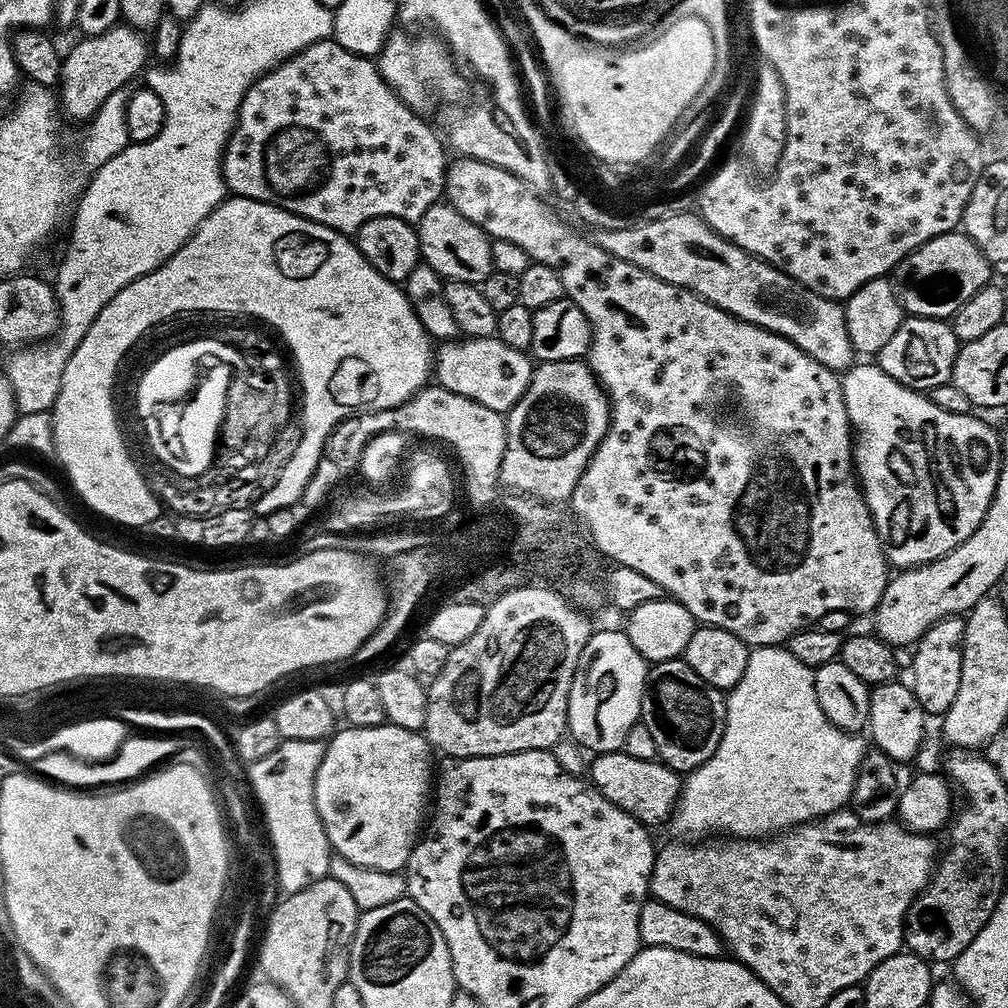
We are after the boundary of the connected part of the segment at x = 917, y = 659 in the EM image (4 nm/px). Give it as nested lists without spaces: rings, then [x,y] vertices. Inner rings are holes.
[[[963,615],[947,616],[930,626],[930,630],[926,630],[914,645],[916,653],[912,656],[910,687],[925,713],[932,715],[933,712],[936,718],[943,717],[957,697],[962,671],[964,623]]]

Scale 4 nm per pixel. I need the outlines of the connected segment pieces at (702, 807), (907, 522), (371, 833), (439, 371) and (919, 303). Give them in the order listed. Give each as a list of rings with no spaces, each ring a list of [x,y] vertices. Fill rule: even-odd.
[[[769,646],[767,648],[757,648],[753,647],[748,654],[748,665],[746,670],[742,674],[740,681],[735,684],[732,689],[727,693],[726,696],[726,707],[724,709],[724,733],[722,738],[716,743],[715,748],[712,750],[711,756],[704,761],[703,764],[699,764],[698,767],[693,768],[691,772],[687,773],[686,779],[683,781],[681,790],[680,790],[680,800],[676,804],[676,811],[672,813],[670,817],[670,825],[677,832],[677,837],[680,838],[704,838],[709,834],[727,834],[732,838],[767,838],[777,832],[783,832],[787,829],[794,828],[798,824],[806,824],[810,820],[816,819],[817,816],[824,816],[827,812],[835,812],[837,810],[843,809],[845,805],[849,803],[852,794],[852,788],[855,786],[856,773],[860,769],[860,762],[863,759],[866,753],[866,745],[864,746],[863,742],[860,741],[861,737],[859,735],[843,732],[838,726],[834,726],[830,722],[830,718],[826,718],[826,714],[822,714],[822,706],[818,706],[818,694],[814,694],[814,682],[812,681],[813,669],[807,664],[798,662],[798,658],[794,658],[794,654],[788,652],[787,647],[784,646]]]
[[[859,362],[853,363],[851,367],[843,373],[840,385],[844,391],[844,401],[848,411],[849,425],[854,429],[854,472],[858,477],[858,483],[864,493],[864,500],[868,503],[868,509],[872,515],[872,522],[876,527],[876,533],[884,549],[884,555],[891,567],[896,570],[905,568],[914,568],[918,564],[928,564],[931,560],[936,560],[944,556],[950,550],[954,550],[965,540],[978,530],[982,518],[992,501],[992,495],[998,482],[1000,473],[1000,462],[1002,453],[1000,453],[1000,444],[996,441],[996,432],[988,424],[983,424],[976,417],[976,414],[963,416],[962,414],[950,414],[938,406],[923,392],[917,392],[914,388],[908,388],[905,384],[899,384],[886,370],[880,368],[876,362]]]
[[[387,722],[373,728],[344,727],[327,741],[324,757],[318,766],[314,782],[318,818],[335,855],[363,868],[400,872],[407,865],[421,835],[426,820],[424,807],[427,804],[429,807],[430,793],[434,788],[434,760],[432,764],[430,745],[420,732],[411,732]]]
[[[498,336],[488,337],[486,339],[474,339],[474,338],[460,338],[460,341],[454,342],[455,340],[446,340],[443,341],[441,347],[440,345],[437,347],[437,350],[434,354],[434,376],[438,381],[438,384],[444,389],[448,389],[450,392],[454,392],[457,395],[468,397],[472,401],[476,401],[476,403],[489,408],[489,410],[494,410],[496,413],[505,415],[510,409],[512,409],[517,402],[520,400],[522,394],[526,392],[529,388],[529,384],[531,382],[531,376],[534,369],[533,359],[521,348],[516,348],[508,345],[503,342]]]
[[[963,231],[947,232],[930,238],[908,253],[894,269],[894,283],[908,316],[951,318],[975,292],[989,283],[988,259]]]

